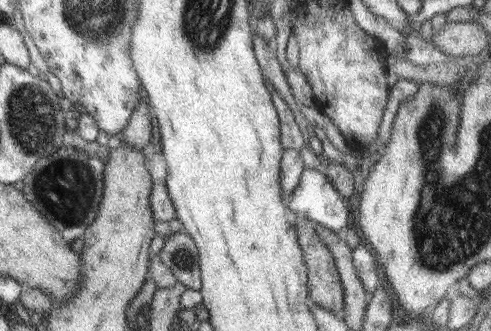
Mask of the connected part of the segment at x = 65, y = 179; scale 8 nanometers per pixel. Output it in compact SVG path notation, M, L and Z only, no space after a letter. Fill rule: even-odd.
M60 147L48 160L39 160L33 171L26 176L24 182L24 196L50 221L50 224L68 244L83 238L90 223L98 214L98 205L103 195L103 170L105 159L99 155L89 154L86 150L76 147Z

